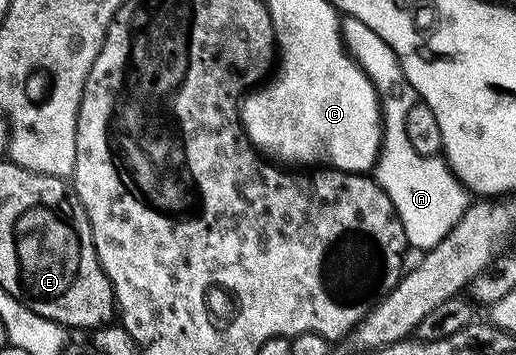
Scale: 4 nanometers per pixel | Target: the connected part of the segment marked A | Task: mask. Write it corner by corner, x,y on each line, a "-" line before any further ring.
346,18
342,22
342,40
350,52
350,57
372,80
382,107
382,149
378,151
373,177
382,185
384,192
388,192
388,200
392,200
396,208
407,243
428,251
440,244
440,240
448,236
460,216
464,216
468,205
468,192
451,172
443,157
422,157
409,143
408,135
404,133
404,124
410,107
406,94
411,93
411,88
398,59
388,56
386,42
376,32
372,32
368,24
355,18

